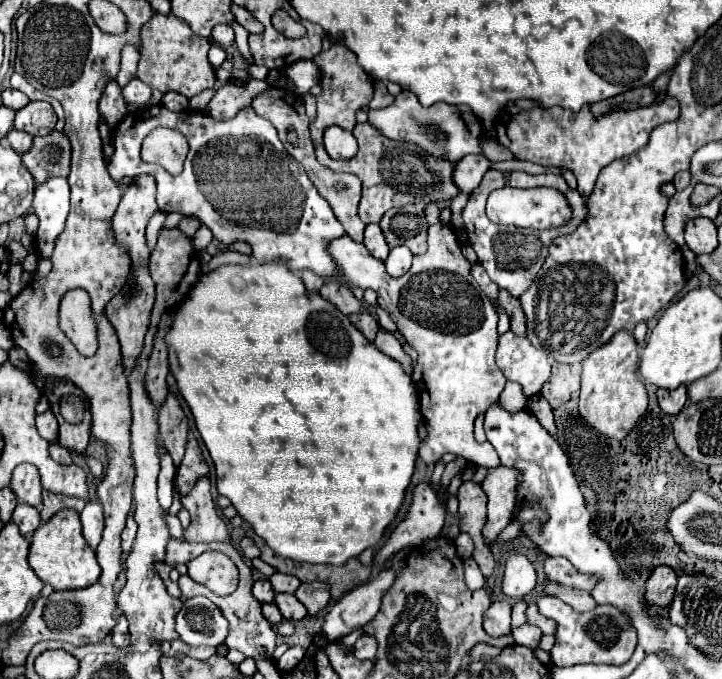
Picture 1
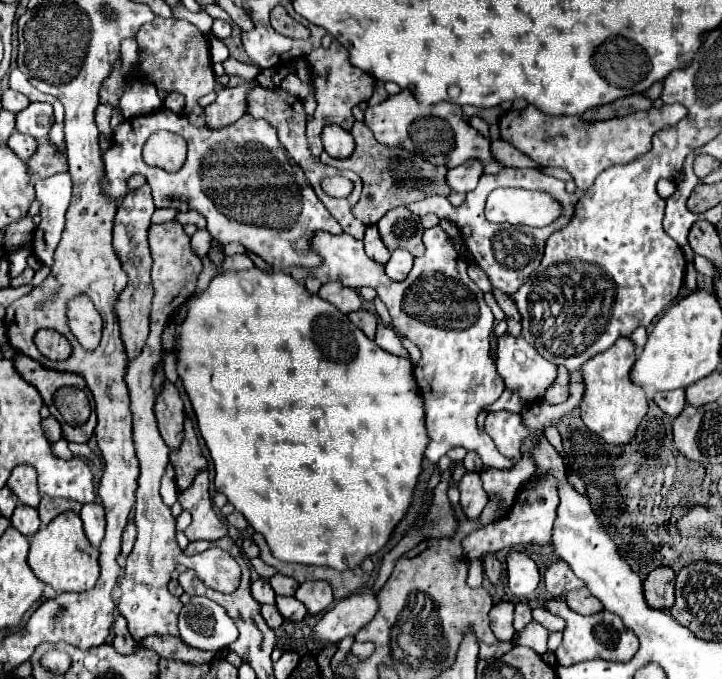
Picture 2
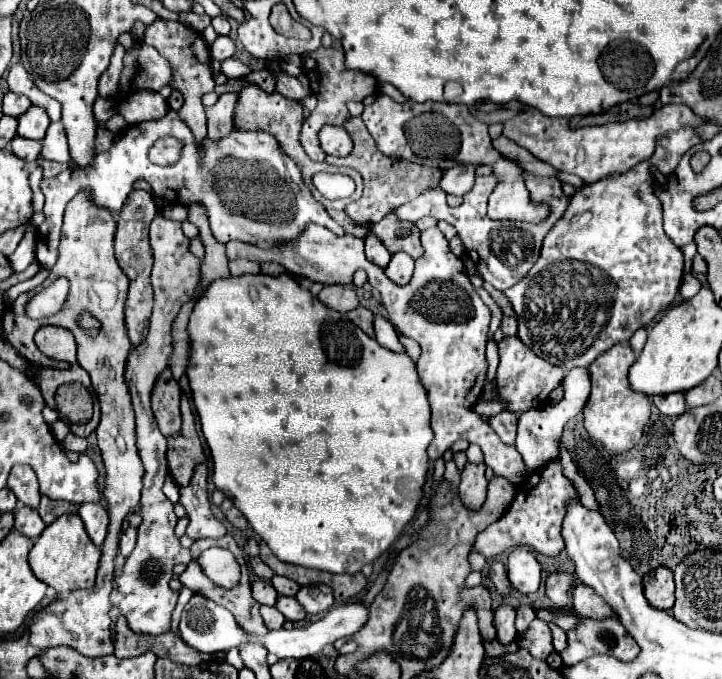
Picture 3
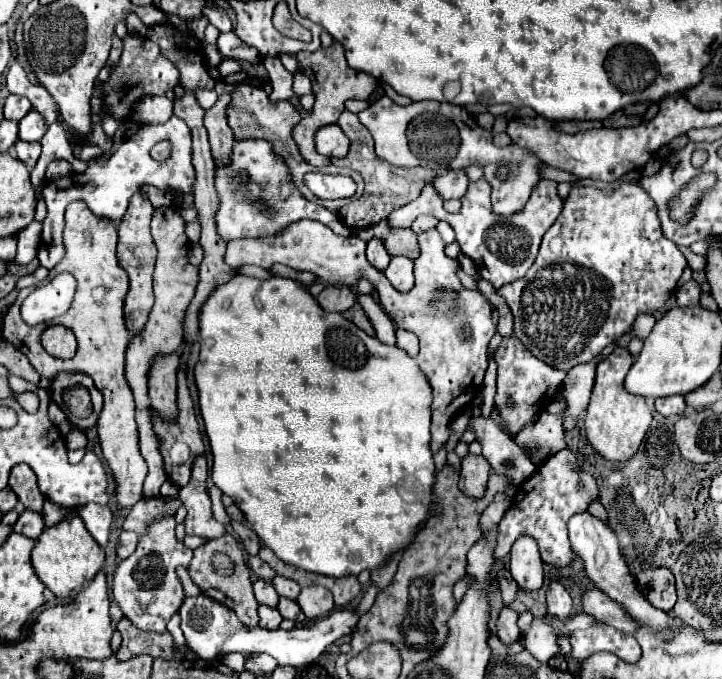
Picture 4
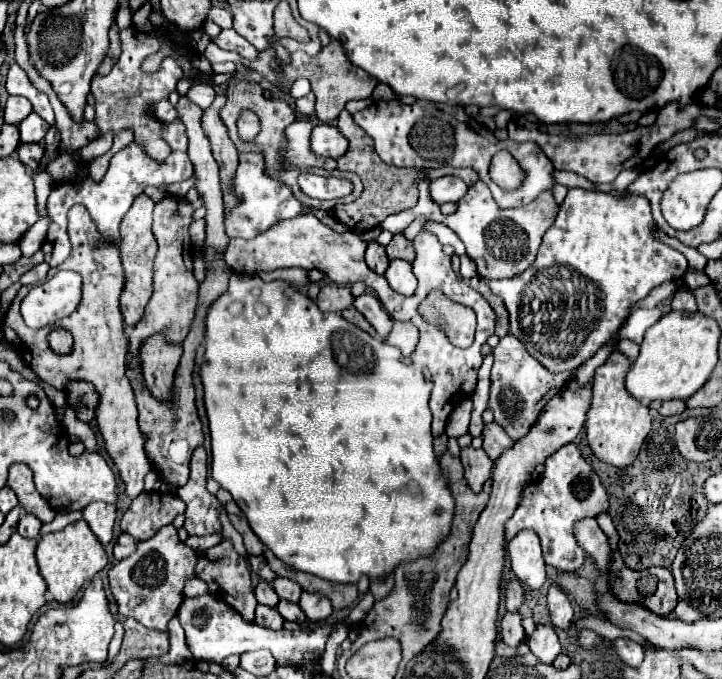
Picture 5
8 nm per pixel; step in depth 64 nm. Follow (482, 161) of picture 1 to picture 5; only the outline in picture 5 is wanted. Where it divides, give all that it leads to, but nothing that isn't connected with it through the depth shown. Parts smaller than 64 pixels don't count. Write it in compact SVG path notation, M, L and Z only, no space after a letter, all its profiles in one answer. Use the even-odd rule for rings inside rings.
M442 176L430 182L430 196L436 204L446 204L446 202L458 202L464 192L468 190L468 186L454 176Z

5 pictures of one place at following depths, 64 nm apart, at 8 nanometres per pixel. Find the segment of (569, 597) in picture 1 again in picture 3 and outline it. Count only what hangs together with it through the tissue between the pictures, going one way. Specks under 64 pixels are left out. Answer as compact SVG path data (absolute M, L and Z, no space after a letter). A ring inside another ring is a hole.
M578 586L574 590L574 610L576 610L576 614L594 618L594 620L606 620L608 616L616 616L616 614L612 614L612 608L608 604L606 604L606 612L604 612L604 600L596 592L592 592L592 588L588 588L588 586Z

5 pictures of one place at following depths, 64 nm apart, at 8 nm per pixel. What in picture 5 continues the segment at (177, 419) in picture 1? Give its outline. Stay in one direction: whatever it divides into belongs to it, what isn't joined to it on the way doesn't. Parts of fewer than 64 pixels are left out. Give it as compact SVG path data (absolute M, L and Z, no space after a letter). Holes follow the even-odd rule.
M152 336L152 340L144 340L144 348L140 348L140 364L148 390L158 400L168 398L180 356L180 344L168 344L164 336Z

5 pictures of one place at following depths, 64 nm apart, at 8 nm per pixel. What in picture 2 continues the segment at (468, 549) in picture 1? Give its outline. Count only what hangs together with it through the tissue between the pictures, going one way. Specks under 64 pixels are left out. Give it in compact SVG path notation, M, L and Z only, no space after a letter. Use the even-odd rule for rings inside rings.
M532 478L528 484L524 484L516 496L516 502L506 512L506 516L496 522L488 524L470 536L464 538L464 556L484 558L486 554L494 554L504 548L512 548L518 544L538 544L538 546L550 546L552 544L552 526L556 520L556 508L558 508L558 480L556 478Z

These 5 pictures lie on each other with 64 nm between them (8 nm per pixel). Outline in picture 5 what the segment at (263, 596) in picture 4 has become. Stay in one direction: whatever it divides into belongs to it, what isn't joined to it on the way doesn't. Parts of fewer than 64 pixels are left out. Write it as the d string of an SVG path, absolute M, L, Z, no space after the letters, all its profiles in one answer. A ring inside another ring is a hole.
M262 580L262 582L254 588L254 592L256 592L256 600L258 600L258 604L276 608L276 604L280 602L280 598L278 598L278 594L274 592L274 588L272 588L270 582L264 582L264 580Z

